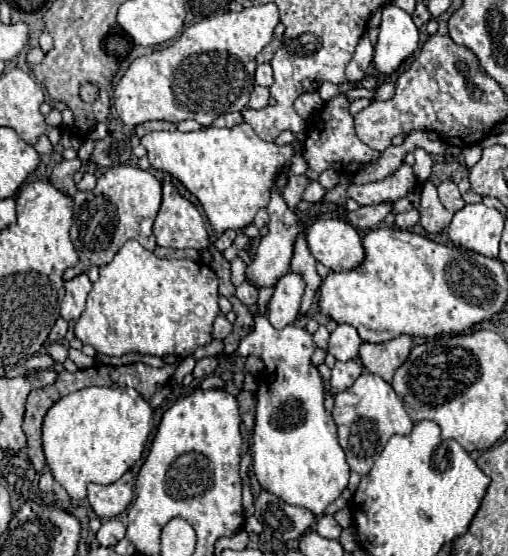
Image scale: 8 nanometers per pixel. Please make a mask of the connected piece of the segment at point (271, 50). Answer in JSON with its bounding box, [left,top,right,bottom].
[257,22,285,64]

